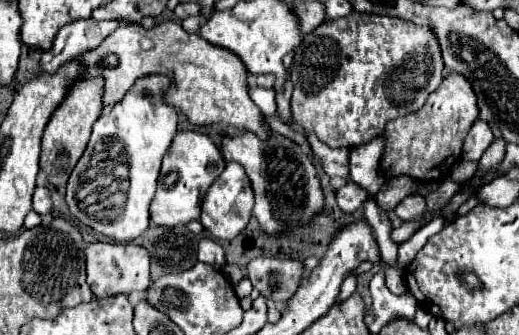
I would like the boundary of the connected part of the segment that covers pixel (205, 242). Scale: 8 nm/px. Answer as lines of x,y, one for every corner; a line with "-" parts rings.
203,238
203,240
199,242
197,258
199,258
201,262
205,262
205,264
211,264
211,266
219,268
219,270
223,270
223,266
225,266
223,248
221,248
215,240
211,240
211,238

